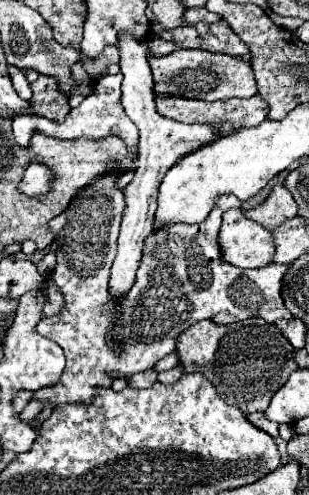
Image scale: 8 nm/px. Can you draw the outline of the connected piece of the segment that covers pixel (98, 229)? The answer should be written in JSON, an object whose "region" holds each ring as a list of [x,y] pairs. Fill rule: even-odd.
{"region":[[[117,172],[109,174],[109,190],[97,190],[97,206],[95,202],[93,206],[89,206],[89,194],[93,194],[93,184],[89,184],[75,194],[75,198],[59,216],[55,216],[49,222],[49,230],[55,234],[55,244],[57,244],[55,248],[57,264],[51,272],[51,280],[63,294],[65,306],[61,314],[41,320],[35,328],[45,338],[63,346],[67,366],[63,370],[61,380],[53,388],[41,388],[33,392],[33,400],[21,412],[21,420],[25,422],[31,422],[43,410],[39,406],[47,400],[53,406],[65,402],[91,402],[91,390],[95,386],[111,386],[115,376],[133,376],[137,372],[153,368],[161,358],[165,358],[175,350],[177,338],[199,320],[209,318],[209,320],[217,320],[217,324],[231,324],[237,320],[259,316],[265,322],[273,324],[277,318],[291,318],[291,312],[285,308],[281,296],[283,278],[291,268],[291,264],[269,264],[257,270],[243,270],[231,266],[221,256],[221,246],[219,246],[221,216],[227,210],[243,208],[243,202],[237,196],[223,196],[223,200],[219,200],[217,206],[209,212],[209,216],[199,224],[169,224],[163,230],[151,232],[143,242],[143,256],[137,268],[137,278],[133,288],[121,298],[113,298],[109,290],[109,270],[117,254],[119,224],[125,210],[125,194],[117,186],[119,176],[121,174]],[[113,336],[121,340],[117,356],[115,350],[109,346],[109,338]]]}

